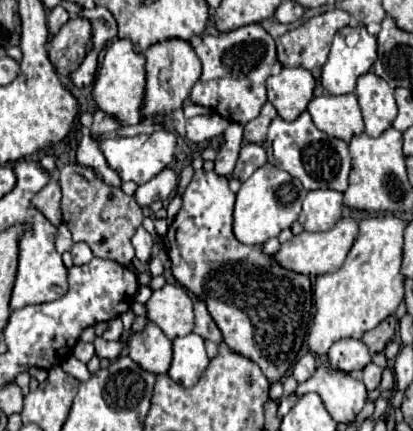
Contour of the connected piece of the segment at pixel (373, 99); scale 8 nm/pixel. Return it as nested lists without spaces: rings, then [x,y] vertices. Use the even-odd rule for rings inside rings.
[[[367,72],[357,80],[355,96],[363,112],[365,134],[369,134],[371,138],[381,136],[397,118],[397,104],[393,98],[393,90],[377,74]]]

